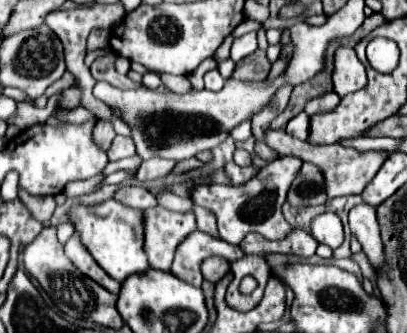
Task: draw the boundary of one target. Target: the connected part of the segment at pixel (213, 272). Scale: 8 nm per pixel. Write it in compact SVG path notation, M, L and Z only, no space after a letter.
M210 256L210 258L206 258L206 260L202 262L202 266L200 266L204 280L210 280L210 282L220 280L220 278L228 272L228 268L230 268L230 264L228 264L228 260L222 258L222 256Z

